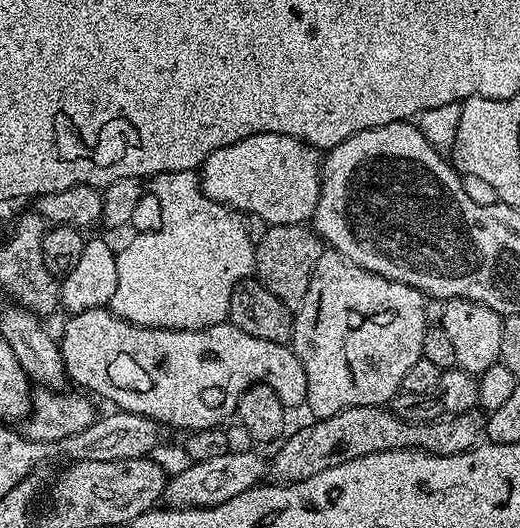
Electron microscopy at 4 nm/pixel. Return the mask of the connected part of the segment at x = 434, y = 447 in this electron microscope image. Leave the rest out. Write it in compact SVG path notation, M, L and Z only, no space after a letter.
M355 406L329 418L312 420L309 426L290 434L275 447L276 455L270 458L270 474L280 484L301 482L331 466L387 450L425 450L438 456L461 454L481 445L486 434L486 418L475 409L427 422L407 422L384 406Z

